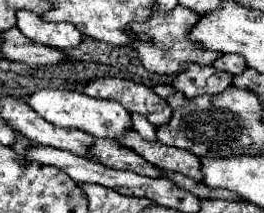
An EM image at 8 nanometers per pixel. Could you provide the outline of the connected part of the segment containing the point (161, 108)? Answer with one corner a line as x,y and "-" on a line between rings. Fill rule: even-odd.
103,77
103,79
91,81
83,89
83,93
97,99
113,99
121,103
129,113
145,115
155,127
161,127
171,119
169,103
163,97
155,95
149,87
137,85
133,81

